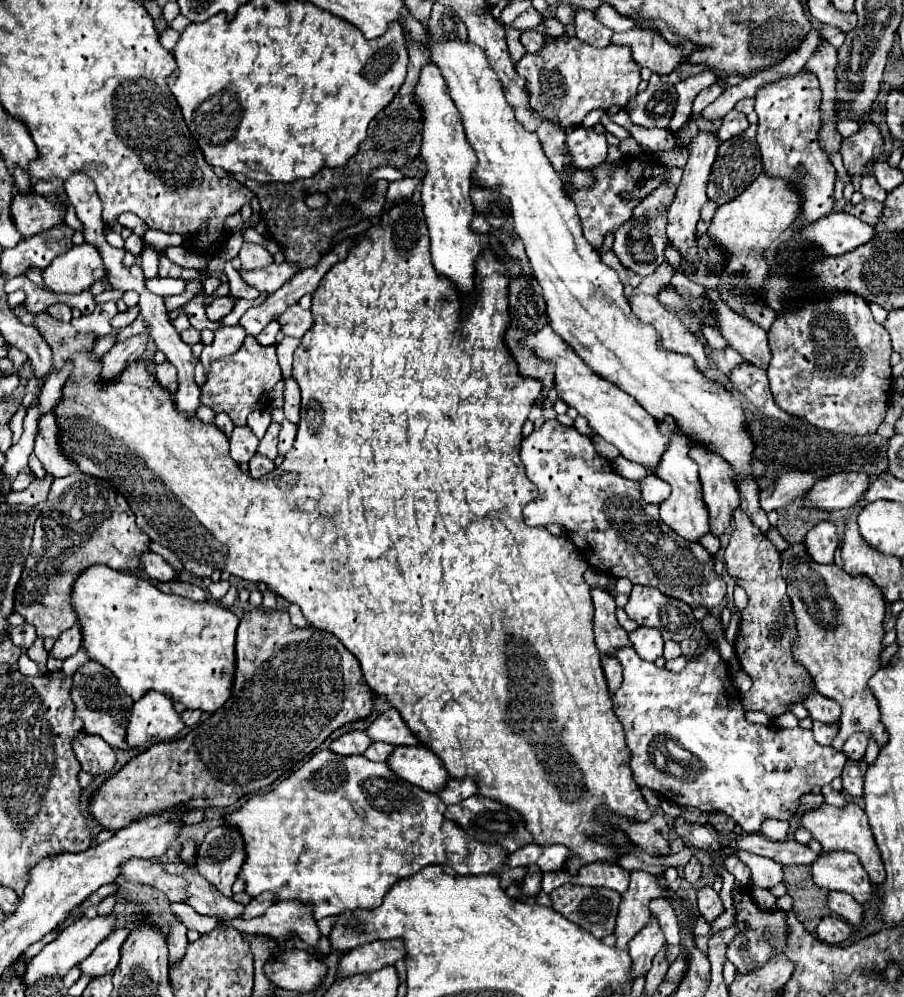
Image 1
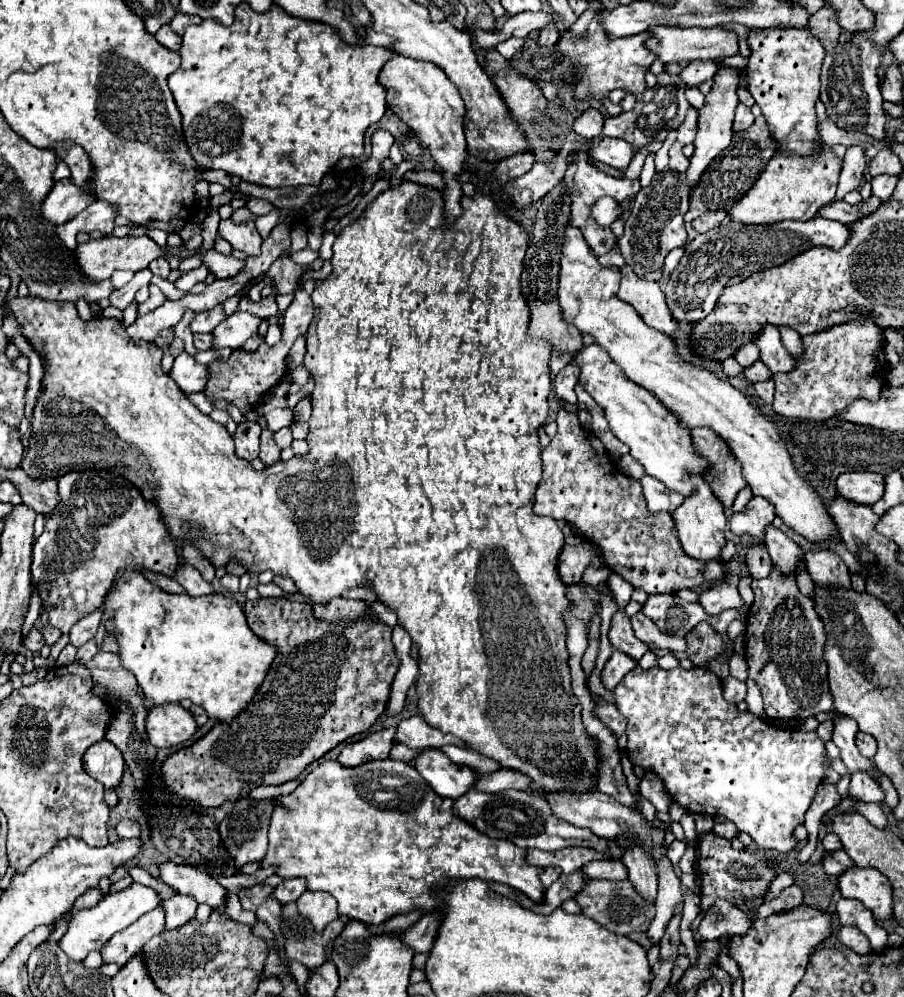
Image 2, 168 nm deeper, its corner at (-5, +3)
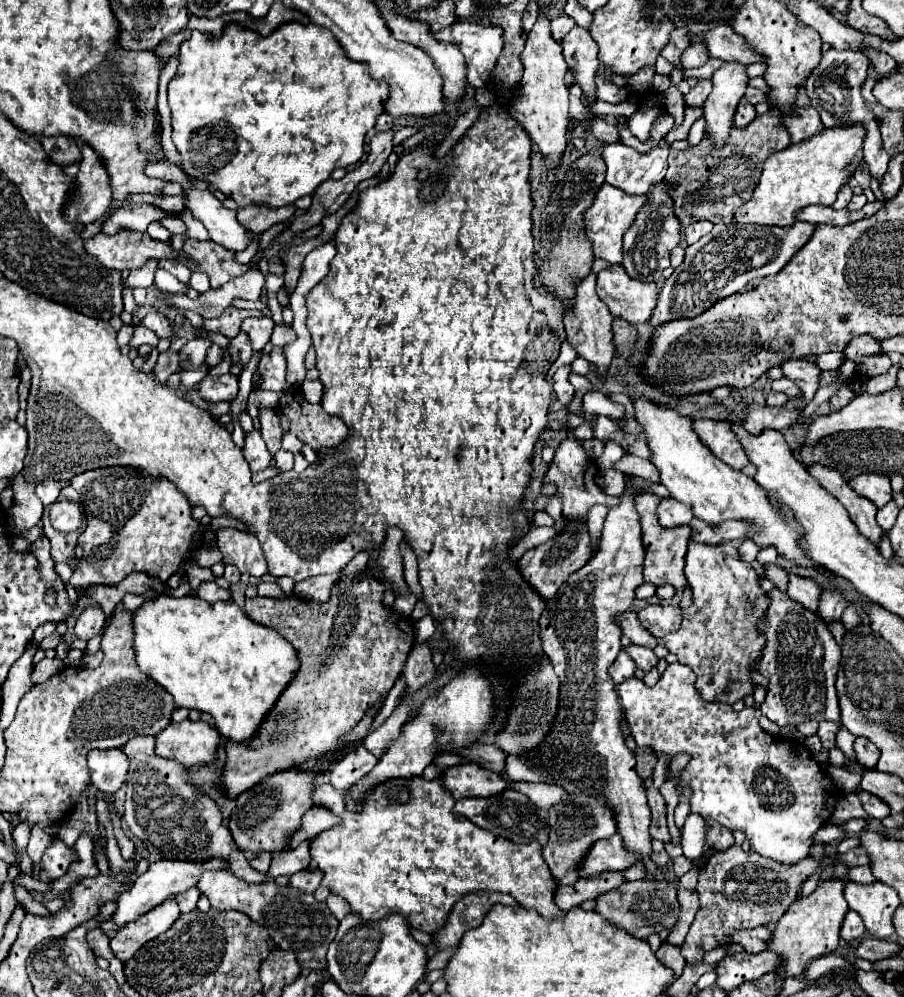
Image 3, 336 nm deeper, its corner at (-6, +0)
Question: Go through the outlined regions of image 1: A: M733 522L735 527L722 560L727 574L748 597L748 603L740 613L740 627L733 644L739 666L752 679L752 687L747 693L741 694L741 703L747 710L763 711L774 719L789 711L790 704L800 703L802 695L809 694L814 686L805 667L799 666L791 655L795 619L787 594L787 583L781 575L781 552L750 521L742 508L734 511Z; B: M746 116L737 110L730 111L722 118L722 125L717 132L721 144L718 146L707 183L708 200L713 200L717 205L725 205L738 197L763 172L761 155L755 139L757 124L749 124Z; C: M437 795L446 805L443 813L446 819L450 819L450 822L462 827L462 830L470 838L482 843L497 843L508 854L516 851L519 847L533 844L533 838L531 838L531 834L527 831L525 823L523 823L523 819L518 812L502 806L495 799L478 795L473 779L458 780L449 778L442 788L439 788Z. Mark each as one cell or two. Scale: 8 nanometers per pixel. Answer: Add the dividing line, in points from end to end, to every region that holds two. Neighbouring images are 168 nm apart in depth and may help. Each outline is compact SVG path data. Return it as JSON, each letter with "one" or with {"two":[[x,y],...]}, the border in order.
{"A":"one","B":{"two":[[749,124],[739,134],[721,142]]},"C":{"two":[[476,794],[461,800],[446,806]]}}

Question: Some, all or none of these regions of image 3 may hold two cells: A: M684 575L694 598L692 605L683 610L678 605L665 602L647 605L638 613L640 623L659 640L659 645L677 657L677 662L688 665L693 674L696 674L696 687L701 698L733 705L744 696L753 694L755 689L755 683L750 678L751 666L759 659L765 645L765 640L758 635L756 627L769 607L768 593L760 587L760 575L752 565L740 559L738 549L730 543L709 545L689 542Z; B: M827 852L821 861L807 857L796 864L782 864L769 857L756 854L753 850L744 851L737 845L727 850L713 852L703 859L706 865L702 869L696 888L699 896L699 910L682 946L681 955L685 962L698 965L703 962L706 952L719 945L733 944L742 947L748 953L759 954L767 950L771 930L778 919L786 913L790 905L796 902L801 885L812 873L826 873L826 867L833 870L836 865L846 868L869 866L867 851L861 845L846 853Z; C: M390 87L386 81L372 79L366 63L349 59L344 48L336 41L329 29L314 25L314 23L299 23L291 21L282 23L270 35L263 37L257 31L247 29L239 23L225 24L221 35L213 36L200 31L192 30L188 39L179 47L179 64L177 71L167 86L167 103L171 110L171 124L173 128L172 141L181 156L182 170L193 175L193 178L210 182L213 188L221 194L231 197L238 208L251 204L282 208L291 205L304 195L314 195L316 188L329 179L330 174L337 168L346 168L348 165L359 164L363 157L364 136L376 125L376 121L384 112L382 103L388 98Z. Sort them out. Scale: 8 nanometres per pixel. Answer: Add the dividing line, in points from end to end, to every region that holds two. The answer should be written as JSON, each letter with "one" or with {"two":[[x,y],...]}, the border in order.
{"A":{"two":[[683,610],[680,627],[659,640]]},"B":{"two":[[771,927],[768,925],[740,927],[730,936],[730,942]]},"C":"one"}

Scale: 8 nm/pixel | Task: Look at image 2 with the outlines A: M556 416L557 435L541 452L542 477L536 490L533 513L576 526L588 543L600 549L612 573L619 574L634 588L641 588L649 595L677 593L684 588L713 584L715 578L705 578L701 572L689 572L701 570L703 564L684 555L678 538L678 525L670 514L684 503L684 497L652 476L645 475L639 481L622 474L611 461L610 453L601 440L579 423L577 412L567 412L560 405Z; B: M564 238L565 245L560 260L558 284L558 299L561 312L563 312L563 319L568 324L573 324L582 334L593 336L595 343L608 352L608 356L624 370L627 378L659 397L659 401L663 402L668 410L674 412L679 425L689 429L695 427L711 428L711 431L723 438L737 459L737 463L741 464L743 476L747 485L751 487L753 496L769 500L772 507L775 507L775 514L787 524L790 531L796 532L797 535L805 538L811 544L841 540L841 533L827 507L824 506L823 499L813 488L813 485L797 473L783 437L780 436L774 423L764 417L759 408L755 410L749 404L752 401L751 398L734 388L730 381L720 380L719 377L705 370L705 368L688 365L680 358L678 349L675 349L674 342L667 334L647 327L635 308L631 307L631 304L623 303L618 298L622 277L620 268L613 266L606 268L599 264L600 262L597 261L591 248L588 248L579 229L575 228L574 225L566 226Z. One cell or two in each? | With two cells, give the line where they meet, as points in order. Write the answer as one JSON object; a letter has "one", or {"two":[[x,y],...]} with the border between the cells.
{"A":{"two":[[640,481],[646,508],[653,513],[659,511],[667,511],[669,513]]},"B":"one"}

